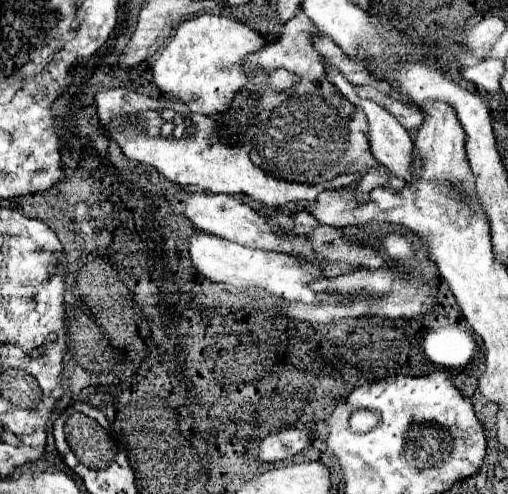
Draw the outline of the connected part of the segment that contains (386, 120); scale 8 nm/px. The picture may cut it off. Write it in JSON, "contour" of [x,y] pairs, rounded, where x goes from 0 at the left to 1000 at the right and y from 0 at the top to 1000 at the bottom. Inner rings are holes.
{"contour":[[[644,128],[640,140],[644,140],[648,164],[671,184],[671,192],[675,192],[695,217],[715,221],[715,229],[719,229],[719,237],[722,237],[722,257],[726,257],[722,281],[726,281],[726,302],[730,302],[734,318],[738,318],[746,330],[754,330],[770,350],[778,350],[781,358],[793,358],[797,366],[805,366],[805,362],[809,362],[809,346],[813,346],[813,285],[809,285],[801,261],[793,261],[793,257],[785,253],[785,245],[781,245],[770,229],[762,229],[758,221],[750,221],[738,204],[703,196],[695,172],[667,148],[667,140],[663,140],[659,132],[648,132],[648,128]]]}

